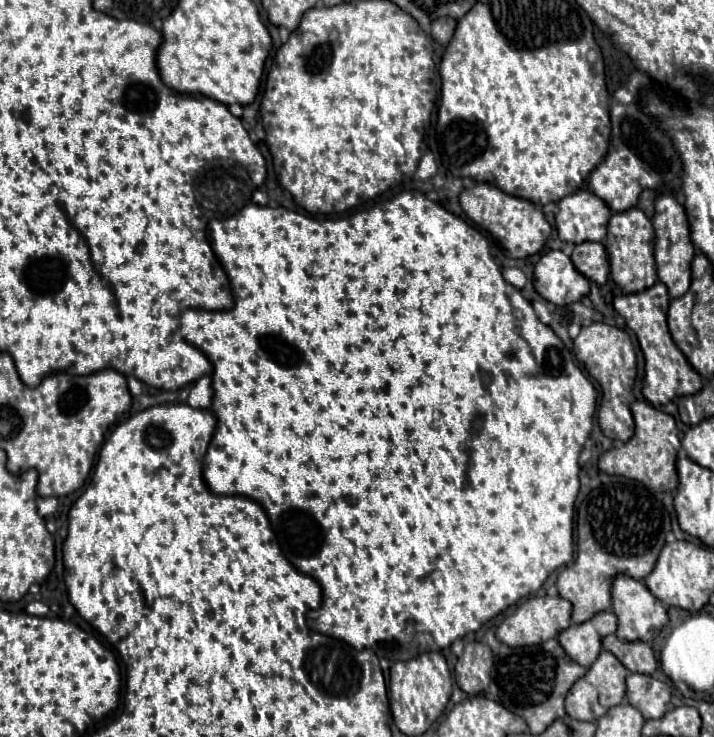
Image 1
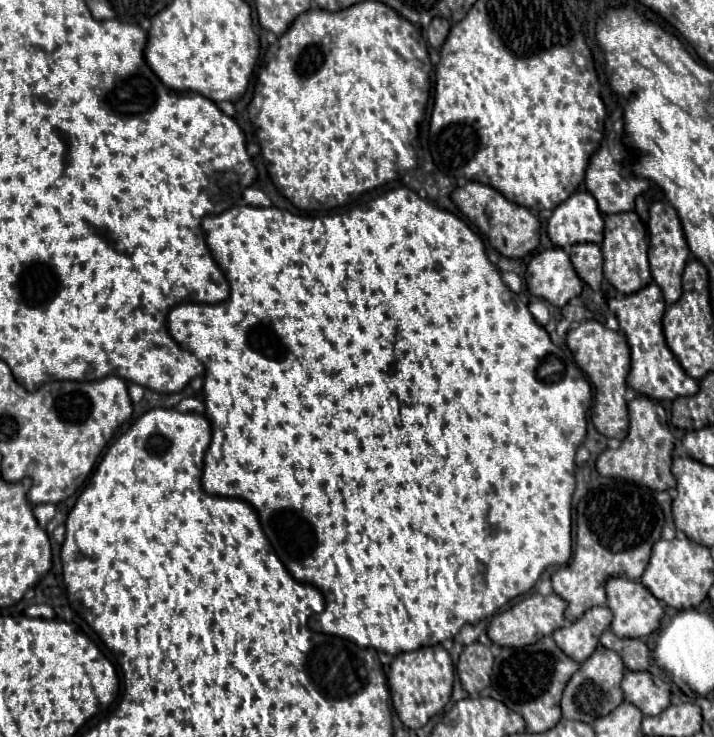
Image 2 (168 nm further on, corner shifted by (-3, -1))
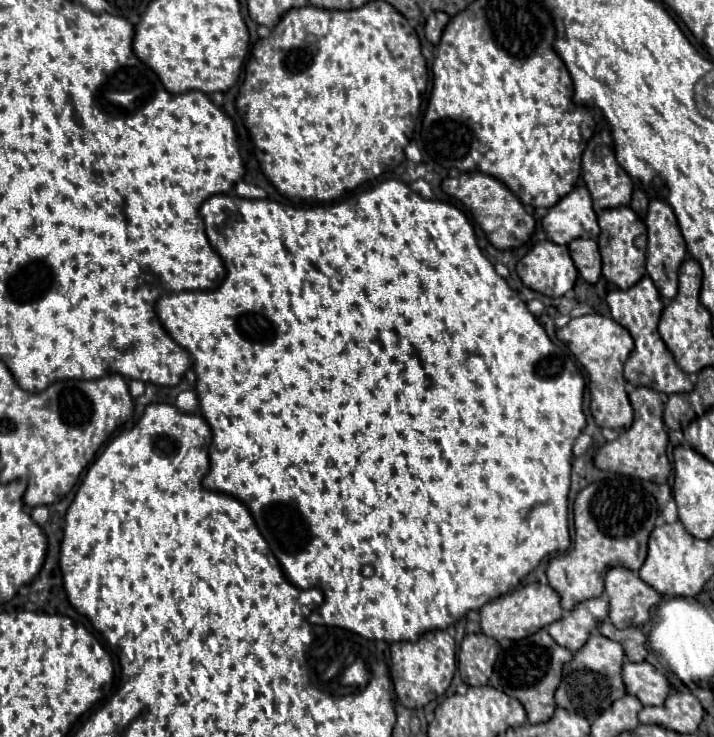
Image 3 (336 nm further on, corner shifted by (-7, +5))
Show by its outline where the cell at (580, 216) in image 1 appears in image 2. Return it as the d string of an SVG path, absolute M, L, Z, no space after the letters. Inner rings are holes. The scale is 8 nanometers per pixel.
M582 191L560 203L548 221L548 235L558 247L570 247L574 243L600 245L604 239L604 217L596 199Z

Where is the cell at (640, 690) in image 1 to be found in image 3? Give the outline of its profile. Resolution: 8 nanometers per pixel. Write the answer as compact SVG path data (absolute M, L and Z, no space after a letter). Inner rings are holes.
M626 661L622 665L622 679L626 685L626 691L630 695L636 695L642 705L660 705L670 693L670 685L662 673L654 669L648 661L642 663L630 663Z

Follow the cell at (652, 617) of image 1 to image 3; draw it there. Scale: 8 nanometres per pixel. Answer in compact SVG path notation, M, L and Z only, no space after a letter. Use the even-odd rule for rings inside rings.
M612 567L612 569L606 573L604 589L606 589L608 599L610 599L608 619L610 619L618 629L636 627L636 625L646 623L646 621L650 619L650 609L660 601L660 593L654 591L650 585L646 585L646 583L638 577L638 571L630 571L630 569L626 569L626 567Z

